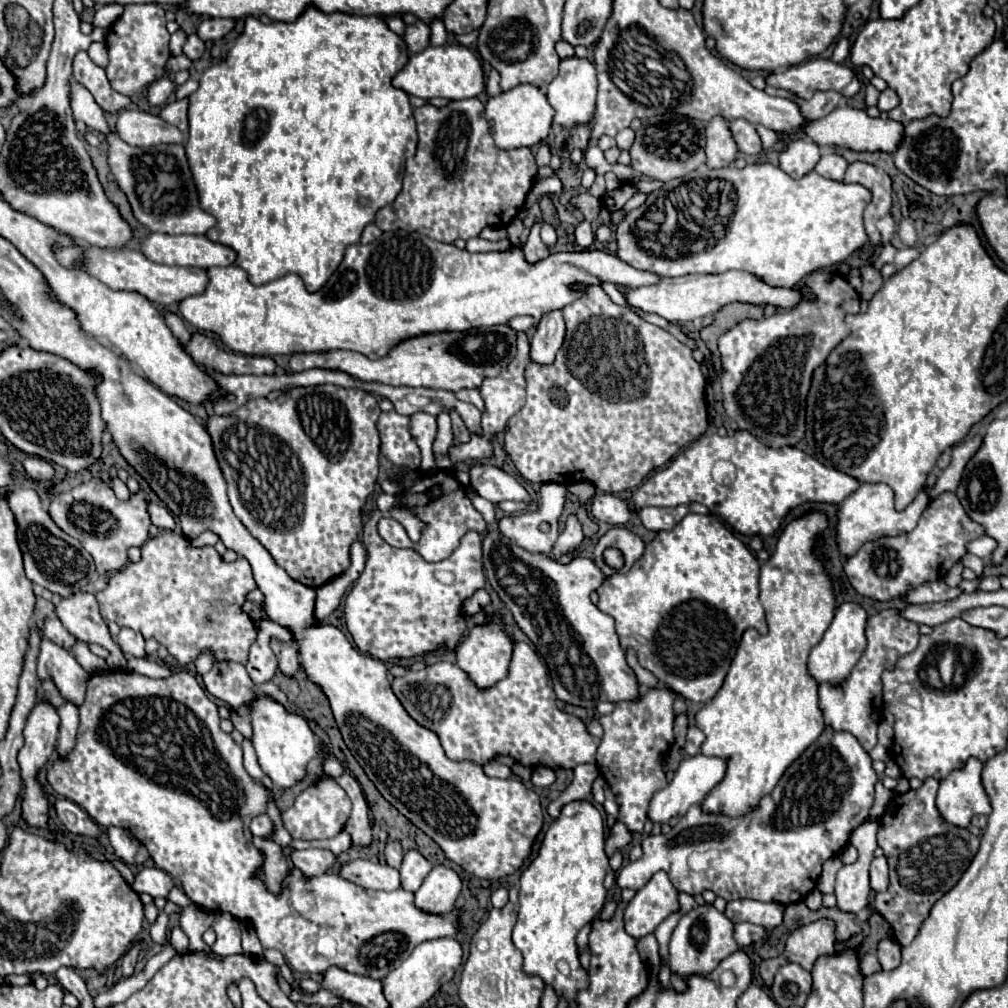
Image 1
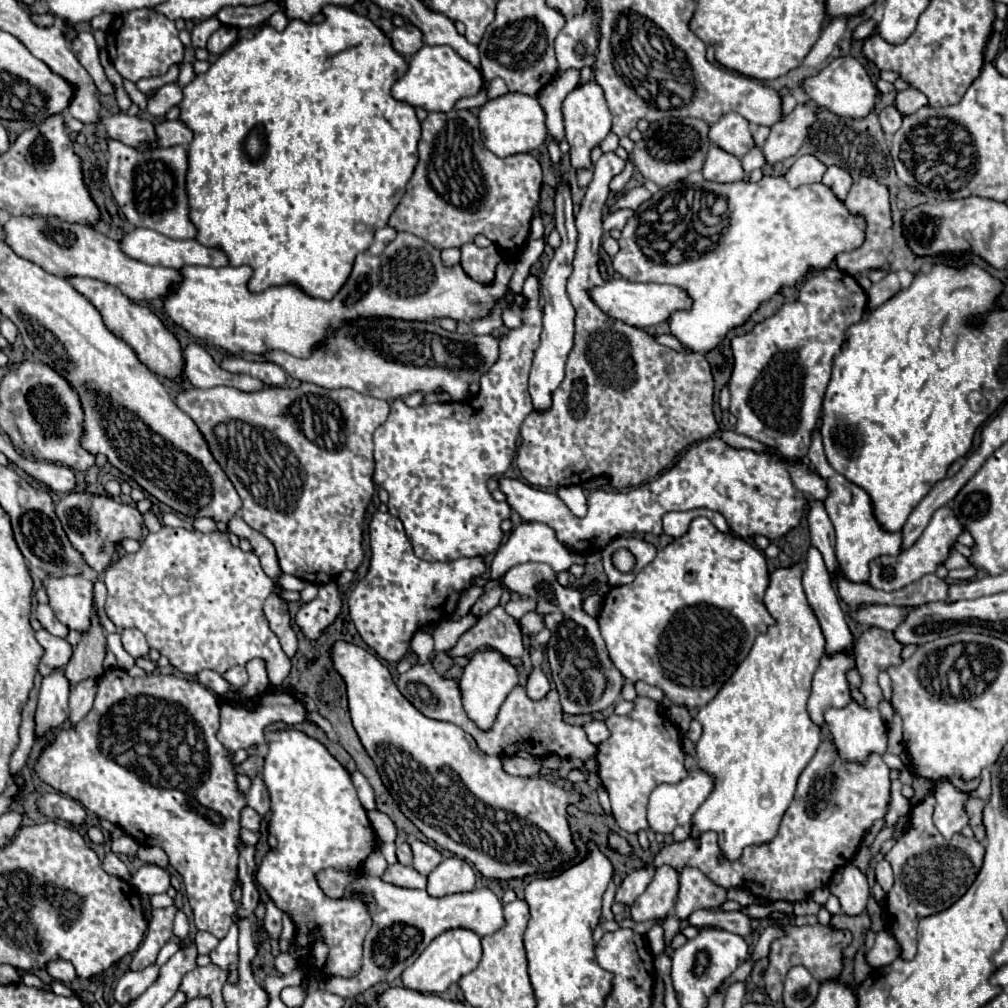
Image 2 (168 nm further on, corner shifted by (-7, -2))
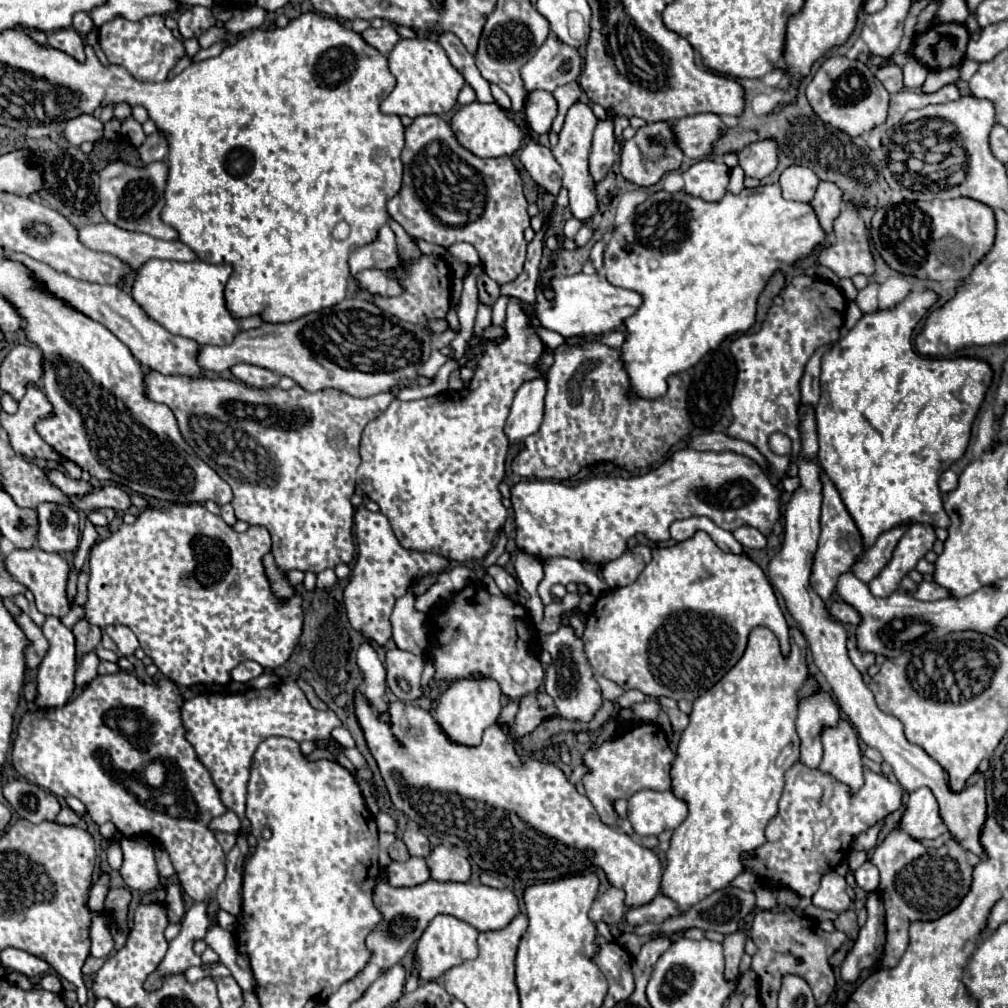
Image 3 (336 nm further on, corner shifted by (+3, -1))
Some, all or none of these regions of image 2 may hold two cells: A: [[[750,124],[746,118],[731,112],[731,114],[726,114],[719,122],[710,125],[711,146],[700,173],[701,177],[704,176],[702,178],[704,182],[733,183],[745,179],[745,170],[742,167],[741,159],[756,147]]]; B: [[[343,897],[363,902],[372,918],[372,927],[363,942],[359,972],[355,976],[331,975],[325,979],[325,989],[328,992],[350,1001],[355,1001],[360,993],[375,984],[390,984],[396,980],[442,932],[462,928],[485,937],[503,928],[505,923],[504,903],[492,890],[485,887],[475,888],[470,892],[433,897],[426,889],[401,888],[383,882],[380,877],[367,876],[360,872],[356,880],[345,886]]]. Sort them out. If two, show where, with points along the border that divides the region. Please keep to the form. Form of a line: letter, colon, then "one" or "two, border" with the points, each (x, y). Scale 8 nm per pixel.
A: two, border (711, 145), (715, 144), (741, 158)
B: one

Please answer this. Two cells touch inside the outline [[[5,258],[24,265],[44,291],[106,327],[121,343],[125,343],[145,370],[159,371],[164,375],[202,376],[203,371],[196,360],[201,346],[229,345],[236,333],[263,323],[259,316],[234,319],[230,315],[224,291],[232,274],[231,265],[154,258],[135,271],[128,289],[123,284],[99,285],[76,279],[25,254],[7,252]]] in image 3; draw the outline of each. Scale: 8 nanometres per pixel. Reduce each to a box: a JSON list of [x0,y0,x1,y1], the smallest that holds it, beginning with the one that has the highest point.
[[5,252,203,378],[129,259,262,346]]

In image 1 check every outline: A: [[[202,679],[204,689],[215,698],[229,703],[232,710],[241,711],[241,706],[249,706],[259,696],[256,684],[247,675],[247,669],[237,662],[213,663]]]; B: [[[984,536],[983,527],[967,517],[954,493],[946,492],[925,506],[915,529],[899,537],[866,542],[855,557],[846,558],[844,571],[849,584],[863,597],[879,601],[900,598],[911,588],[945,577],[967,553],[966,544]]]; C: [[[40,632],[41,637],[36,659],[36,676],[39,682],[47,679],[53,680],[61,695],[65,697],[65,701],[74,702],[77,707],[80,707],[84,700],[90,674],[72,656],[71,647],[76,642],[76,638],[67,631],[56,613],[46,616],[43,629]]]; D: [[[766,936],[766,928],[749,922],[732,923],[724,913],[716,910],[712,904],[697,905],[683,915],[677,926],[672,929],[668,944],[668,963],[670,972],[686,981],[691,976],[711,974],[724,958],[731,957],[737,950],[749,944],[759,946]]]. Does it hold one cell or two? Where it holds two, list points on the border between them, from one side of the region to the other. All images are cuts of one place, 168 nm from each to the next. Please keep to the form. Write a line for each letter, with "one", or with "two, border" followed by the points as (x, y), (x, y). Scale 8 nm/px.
A: one
B: one
C: two, border (41, 636), (48, 637), (70, 651)
D: two, border (732, 923), (732, 937), (740, 948)

